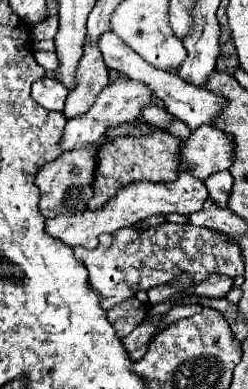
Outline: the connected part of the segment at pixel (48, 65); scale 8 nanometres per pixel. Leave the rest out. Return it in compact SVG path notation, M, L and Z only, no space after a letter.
M36 51L34 57L36 57L36 61L38 61L40 65L44 65L46 71L56 71L58 65L60 65L56 51L52 51L52 53L48 53L48 51Z

